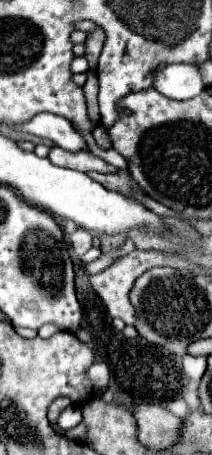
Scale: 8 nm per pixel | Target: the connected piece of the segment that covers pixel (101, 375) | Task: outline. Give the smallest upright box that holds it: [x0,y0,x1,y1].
[86,362,110,390]

